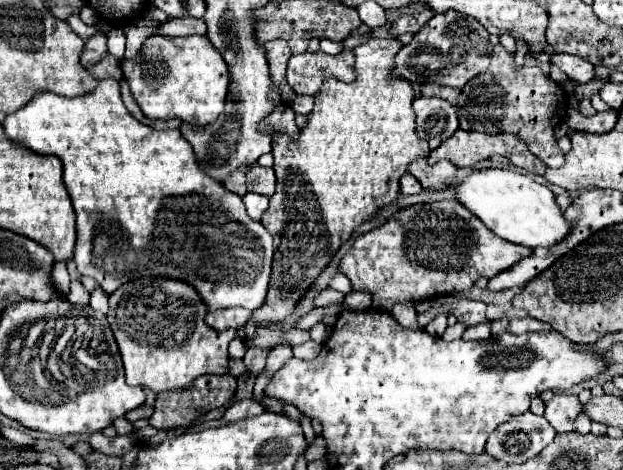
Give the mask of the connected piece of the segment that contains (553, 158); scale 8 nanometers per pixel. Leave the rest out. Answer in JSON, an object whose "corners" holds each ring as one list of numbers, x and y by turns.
{"corners":[[495,45,495,53,491,57,491,67,487,73,477,75,467,83,467,87,441,87,437,83,421,85,423,97,441,97,449,101,459,115,459,127,463,131,479,131,479,133,511,133,523,139,529,151,539,157,547,167,561,167,565,161,561,149,557,147,555,127,565,121,567,113,567,93,559,83,545,77,539,67,515,67,513,55,503,49,503,45]]}

